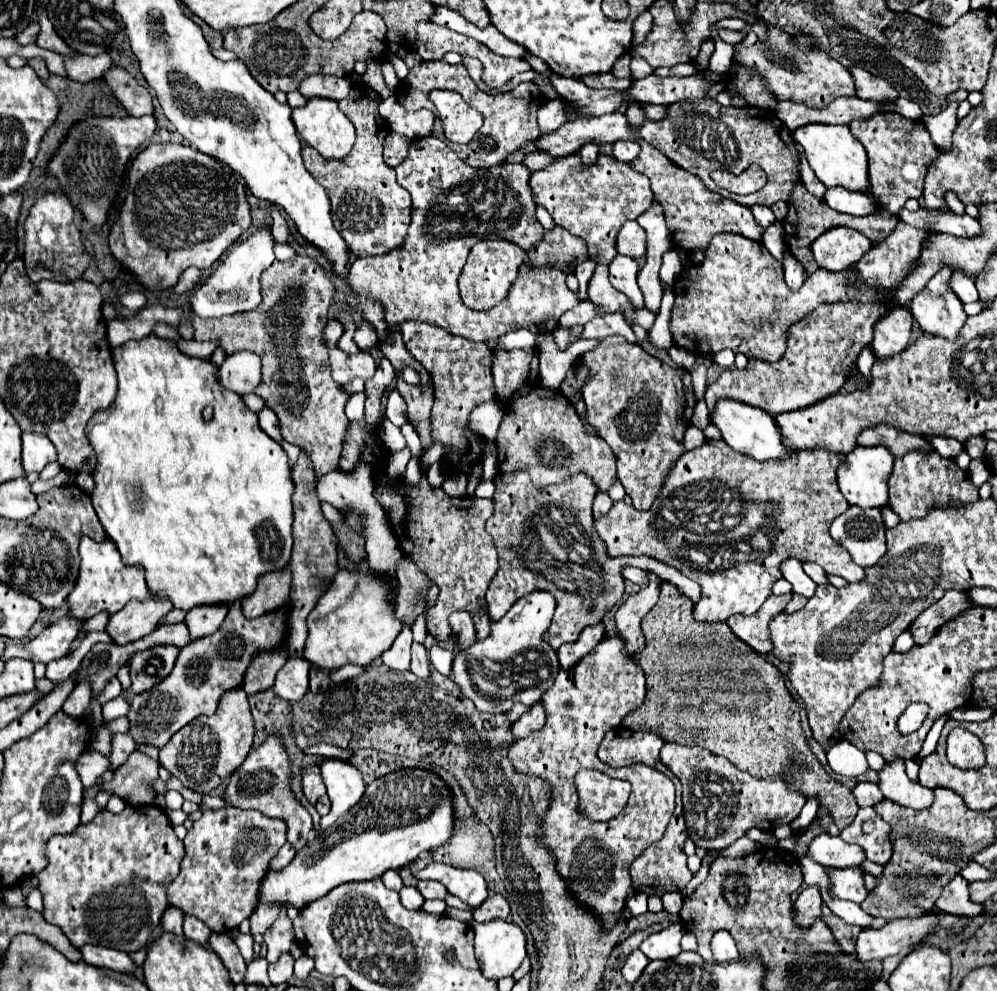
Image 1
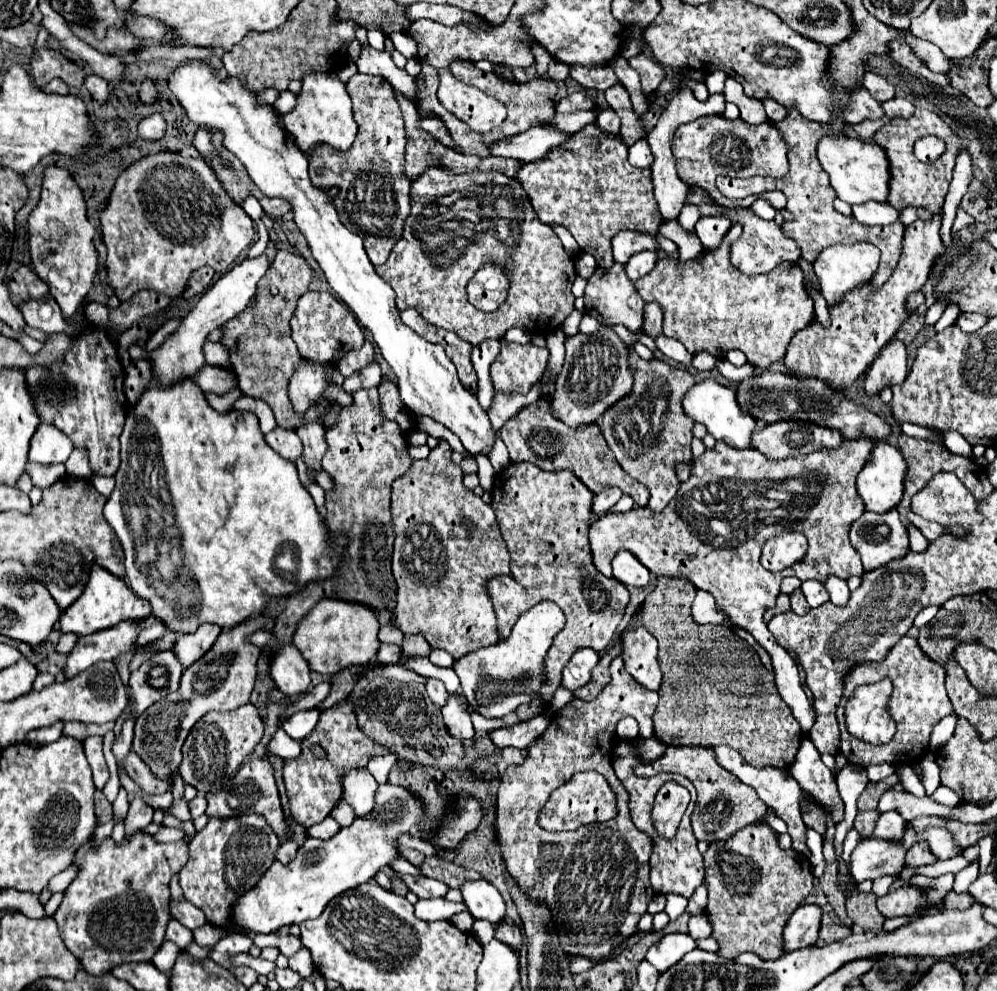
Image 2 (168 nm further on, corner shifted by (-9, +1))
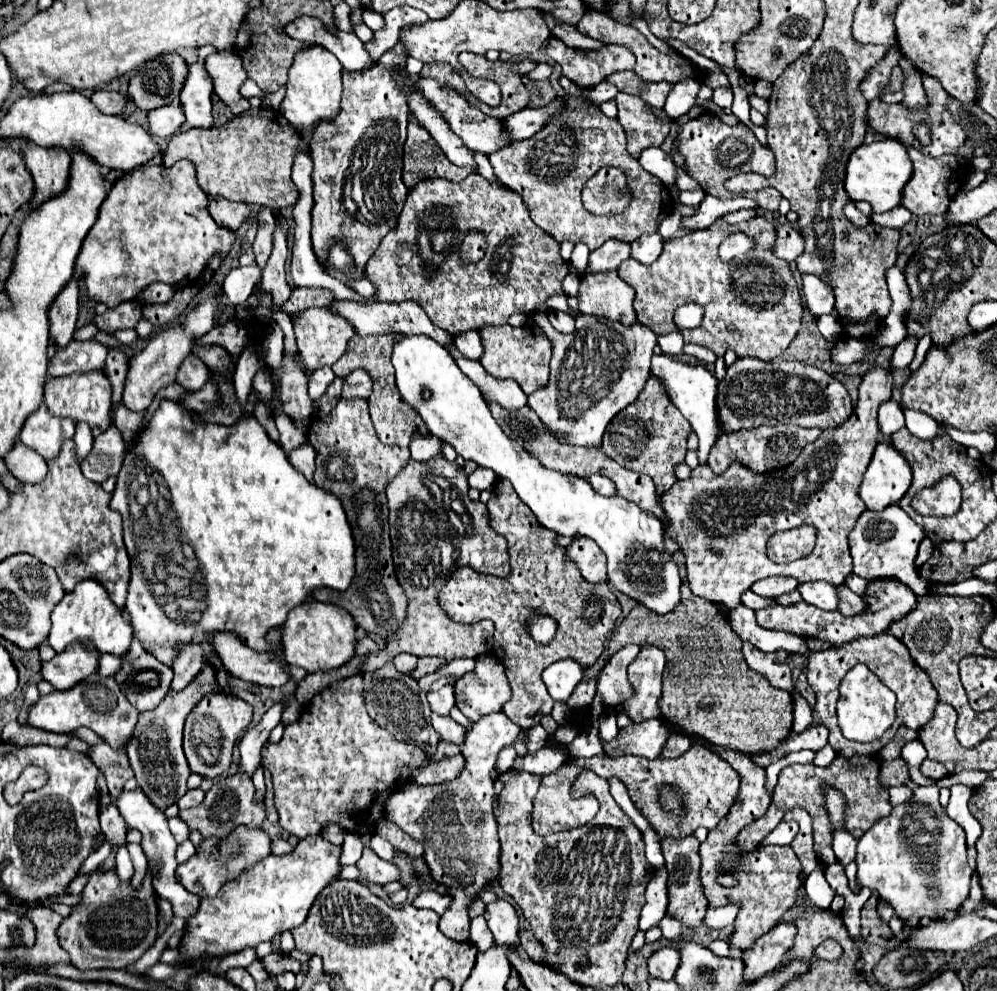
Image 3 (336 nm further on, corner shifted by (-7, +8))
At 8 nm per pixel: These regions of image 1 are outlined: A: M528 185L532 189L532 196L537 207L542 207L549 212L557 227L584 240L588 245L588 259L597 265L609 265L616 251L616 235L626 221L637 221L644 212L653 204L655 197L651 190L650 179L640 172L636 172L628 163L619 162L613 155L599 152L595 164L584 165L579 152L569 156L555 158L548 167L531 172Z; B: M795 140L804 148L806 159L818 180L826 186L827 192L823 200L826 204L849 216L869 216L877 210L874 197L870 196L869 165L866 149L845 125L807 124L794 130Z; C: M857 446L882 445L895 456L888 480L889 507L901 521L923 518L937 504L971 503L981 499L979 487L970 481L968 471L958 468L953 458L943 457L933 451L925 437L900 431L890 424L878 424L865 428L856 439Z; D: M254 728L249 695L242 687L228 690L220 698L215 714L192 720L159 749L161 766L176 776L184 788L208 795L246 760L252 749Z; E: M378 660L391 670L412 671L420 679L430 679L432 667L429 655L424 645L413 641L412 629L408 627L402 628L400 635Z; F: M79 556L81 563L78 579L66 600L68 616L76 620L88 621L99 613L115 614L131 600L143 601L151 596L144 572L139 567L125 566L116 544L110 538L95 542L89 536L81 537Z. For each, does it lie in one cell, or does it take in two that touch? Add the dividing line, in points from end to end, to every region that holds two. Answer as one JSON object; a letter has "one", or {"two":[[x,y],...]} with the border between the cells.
{"A":"one","B":{"two":[[827,189],[832,186],[841,186],[851,191],[868,194]]},"C":{"two":[[932,451],[911,449],[904,455],[895,458]]},"D":"one","E":{"two":[[413,641],[410,646],[409,670]]},"F":"one"}

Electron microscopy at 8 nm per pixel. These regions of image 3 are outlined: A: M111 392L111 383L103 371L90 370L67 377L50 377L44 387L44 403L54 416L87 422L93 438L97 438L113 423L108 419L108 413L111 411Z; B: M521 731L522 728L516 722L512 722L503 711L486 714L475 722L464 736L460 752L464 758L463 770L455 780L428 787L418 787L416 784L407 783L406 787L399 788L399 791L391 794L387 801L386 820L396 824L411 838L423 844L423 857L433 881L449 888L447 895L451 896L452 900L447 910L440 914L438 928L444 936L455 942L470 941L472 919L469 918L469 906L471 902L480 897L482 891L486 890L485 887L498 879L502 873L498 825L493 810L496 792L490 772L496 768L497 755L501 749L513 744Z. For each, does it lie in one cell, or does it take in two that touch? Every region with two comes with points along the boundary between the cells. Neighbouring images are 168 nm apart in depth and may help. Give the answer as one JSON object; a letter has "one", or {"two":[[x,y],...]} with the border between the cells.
{"A":"one","B":"one"}

